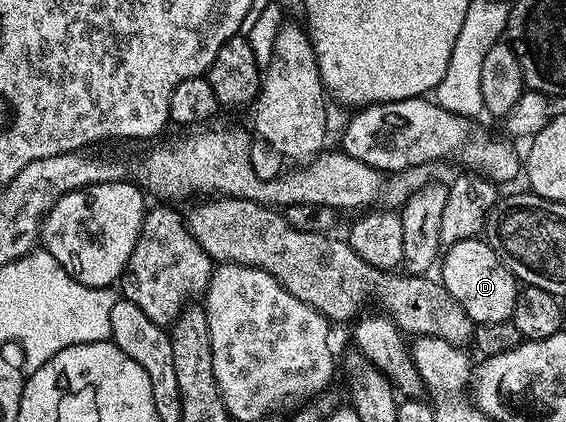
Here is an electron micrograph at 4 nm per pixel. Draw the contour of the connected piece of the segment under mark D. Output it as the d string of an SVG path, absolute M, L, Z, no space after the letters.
M475 237L449 244L441 256L441 267L442 286L448 289L448 293L452 293L452 297L456 297L456 301L460 301L464 313L468 313L468 317L474 320L475 324L495 323L510 318L520 284L504 265L504 261L496 257L485 238Z

